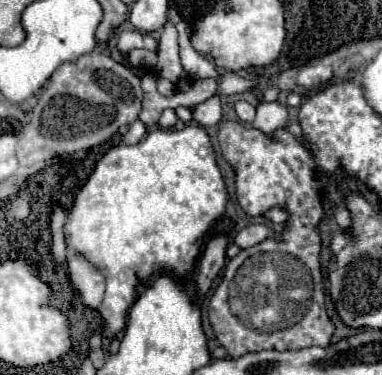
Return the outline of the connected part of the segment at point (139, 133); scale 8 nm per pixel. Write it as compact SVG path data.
M137 119L137 121L131 125L131 129L123 135L123 143L125 143L125 145L135 145L135 143L139 143L139 141L145 137L145 133L147 133L147 127Z

